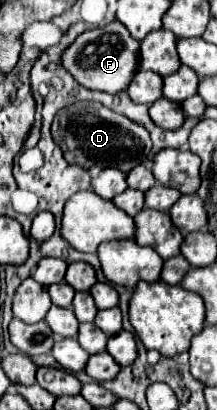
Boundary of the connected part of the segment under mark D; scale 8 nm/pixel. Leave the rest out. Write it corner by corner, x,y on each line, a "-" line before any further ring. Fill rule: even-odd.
79,101
69,107
63,107
53,119
51,135
55,143
61,147
65,161
85,169
101,165
129,173
131,167
141,165
151,151
151,137
145,131
145,127
103,107
97,101

